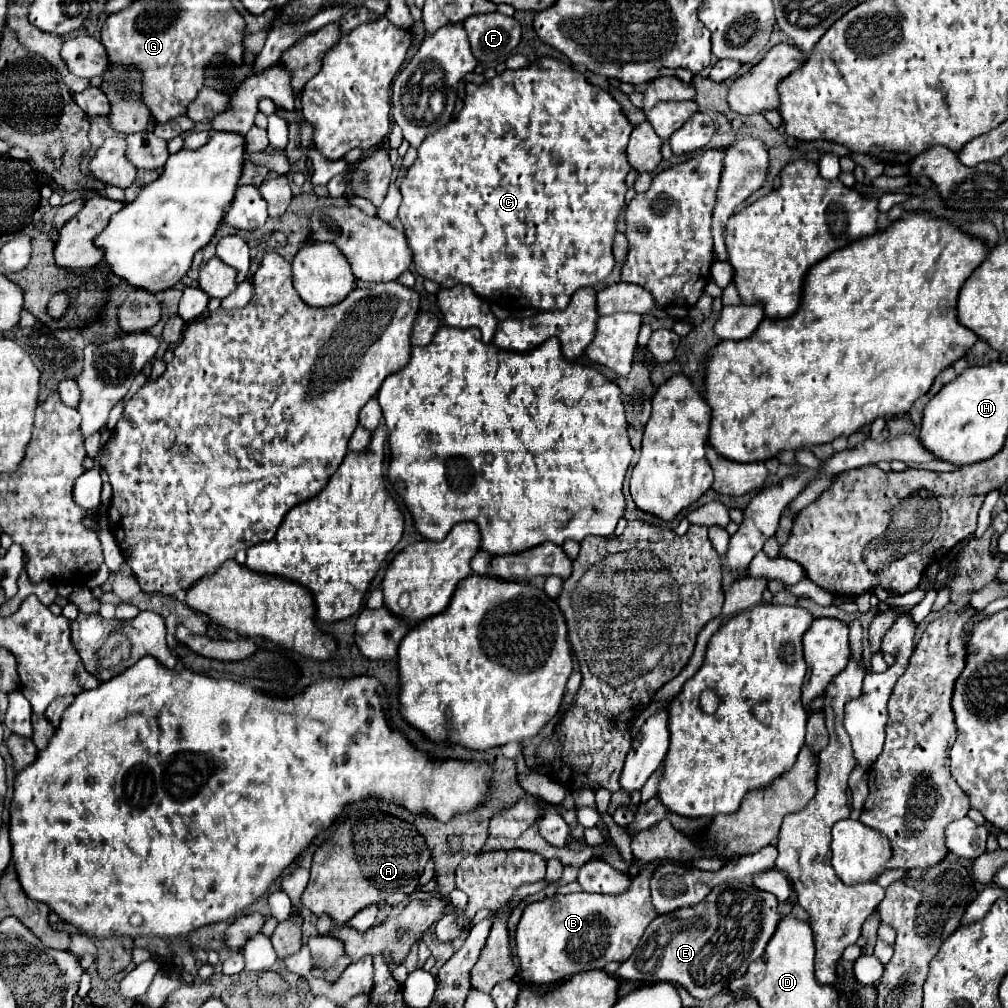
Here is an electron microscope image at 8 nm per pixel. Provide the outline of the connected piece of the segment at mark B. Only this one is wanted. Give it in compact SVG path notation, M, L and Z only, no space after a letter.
M658 863L646 865L632 877L630 889L620 895L580 891L552 895L544 901L526 905L516 929L522 977L528 983L548 985L570 979L576 973L602 969L610 961L624 963L636 949L644 929L658 917L650 901L650 877L658 867Z

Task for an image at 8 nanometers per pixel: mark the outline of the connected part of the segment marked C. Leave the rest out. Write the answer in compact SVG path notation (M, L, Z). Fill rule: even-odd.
M550 57L536 61L526 69L516 69L516 71L506 69L504 73L496 75L492 81L484 85L468 83L462 111L448 125L444 125L442 129L438 129L436 133L424 139L424 145L420 145L418 149L418 159L414 161L414 165L408 169L406 177L400 183L404 199L398 217L404 225L404 233L414 255L414 271L424 279L438 283L440 287L452 287L458 283L470 285L476 295L490 301L494 295L494 301L498 303L516 301L518 305L542 309L542 311L566 309L576 289L592 287L604 281L614 267L612 239L616 235L616 219L624 207L624 195L626 195L624 177L630 171L630 163L626 159L626 145L630 133L632 133L632 125L628 123L624 113L620 111L620 105L614 101L610 93L590 85L582 73Z

